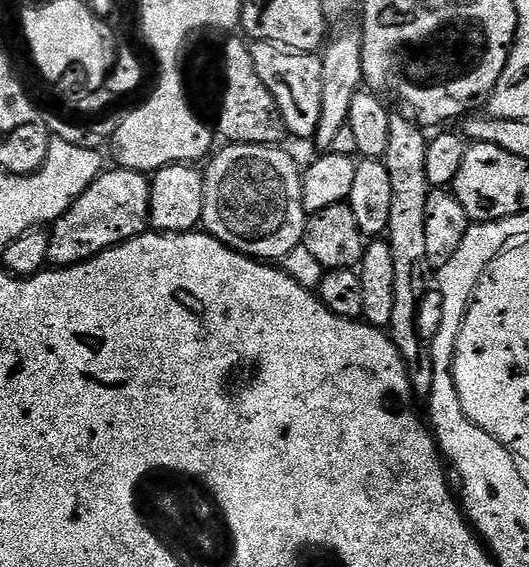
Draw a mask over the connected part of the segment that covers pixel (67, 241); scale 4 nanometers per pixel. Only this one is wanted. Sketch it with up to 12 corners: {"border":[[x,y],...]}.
{"border":[[108,168],[50,226],[80,265],[148,232],[148,174]]}

